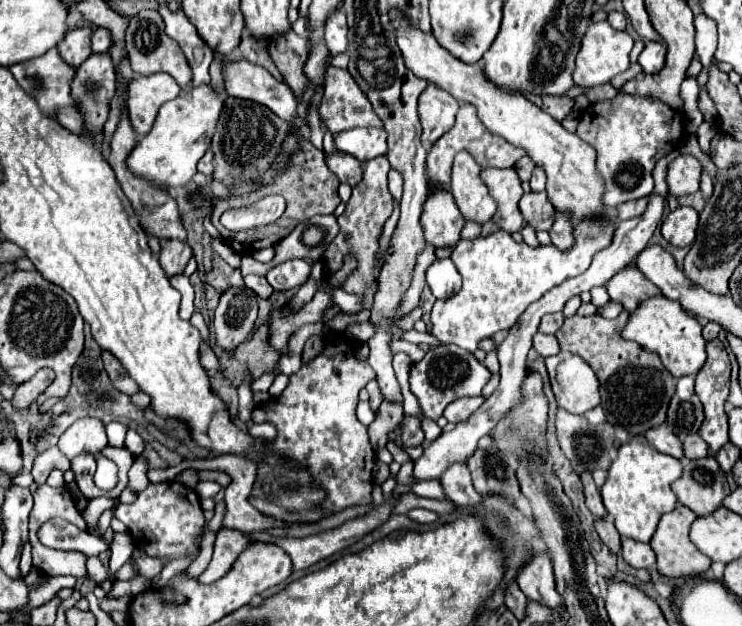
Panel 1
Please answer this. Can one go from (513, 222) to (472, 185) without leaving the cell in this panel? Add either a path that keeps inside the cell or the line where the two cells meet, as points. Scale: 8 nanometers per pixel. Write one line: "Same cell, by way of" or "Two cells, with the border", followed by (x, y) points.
Two cells, with the border (481, 169), (480, 179), (482, 179), (483, 184), (486, 185), (490, 195), (497, 203), (497, 211), (494, 213), (492, 220)

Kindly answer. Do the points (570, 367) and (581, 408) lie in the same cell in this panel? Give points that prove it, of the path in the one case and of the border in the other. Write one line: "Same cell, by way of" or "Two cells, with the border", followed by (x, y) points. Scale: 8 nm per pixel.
Same cell, by way of (578, 388)

